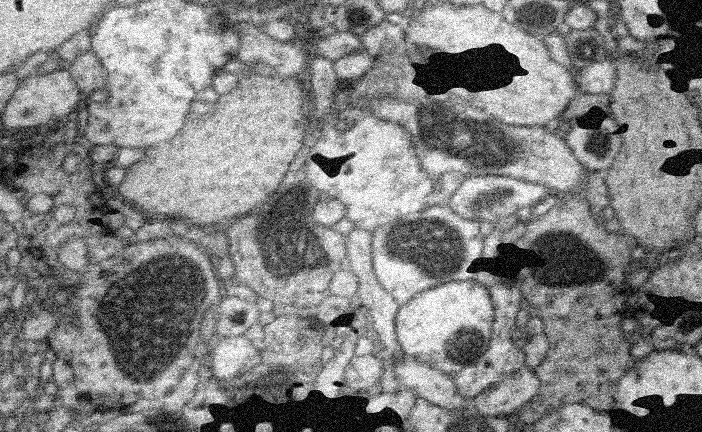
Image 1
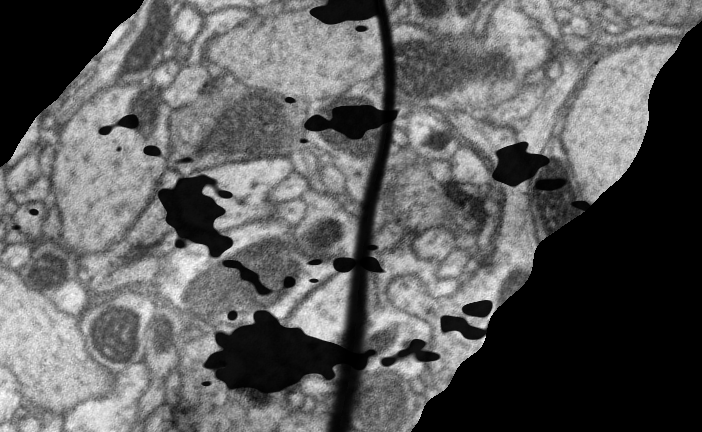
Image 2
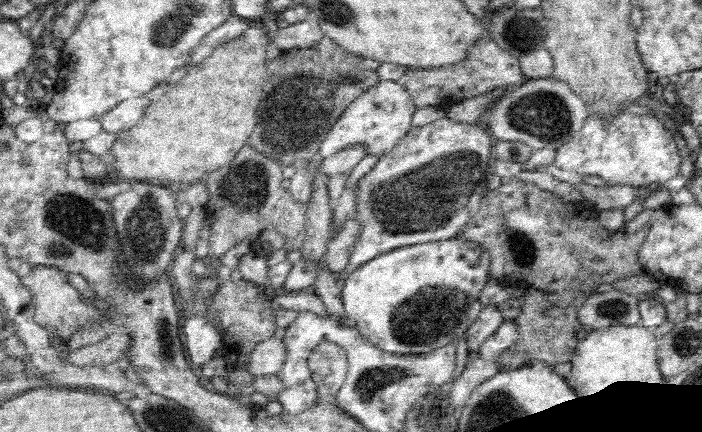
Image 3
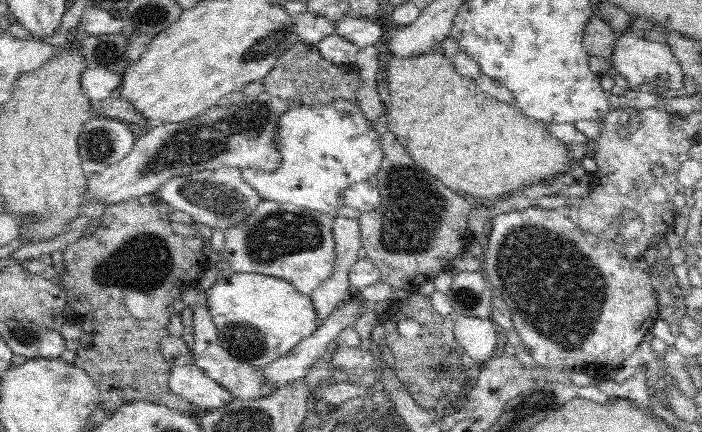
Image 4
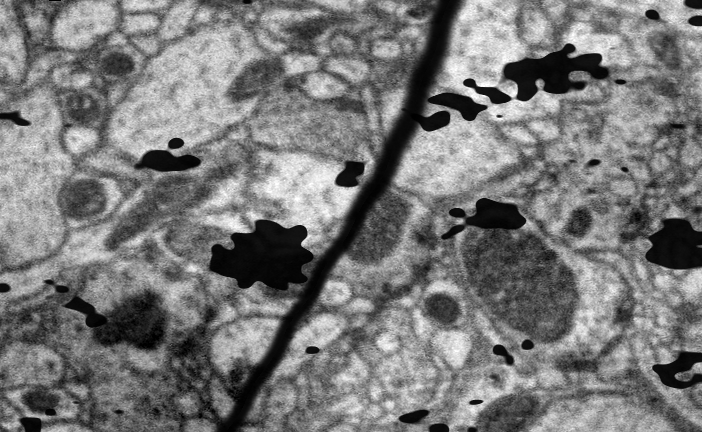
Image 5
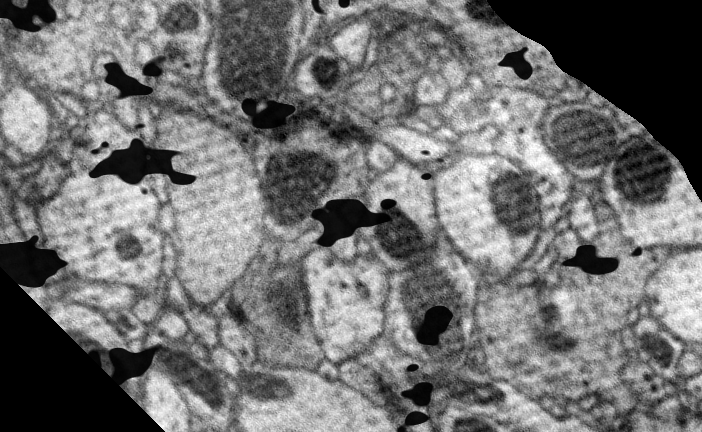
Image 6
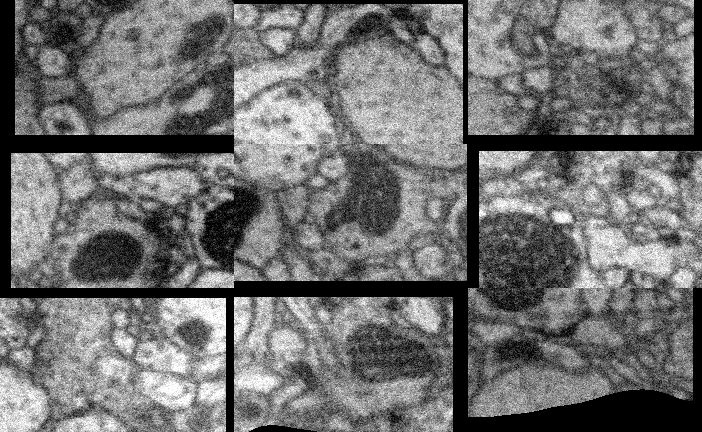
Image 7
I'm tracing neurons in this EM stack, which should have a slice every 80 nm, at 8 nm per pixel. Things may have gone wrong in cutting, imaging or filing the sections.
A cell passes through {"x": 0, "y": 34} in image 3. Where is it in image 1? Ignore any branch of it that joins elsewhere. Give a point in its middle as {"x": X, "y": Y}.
{"x": 40, "y": 101}

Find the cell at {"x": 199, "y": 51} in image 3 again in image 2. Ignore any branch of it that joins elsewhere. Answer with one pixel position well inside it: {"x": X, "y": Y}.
{"x": 221, "y": 20}

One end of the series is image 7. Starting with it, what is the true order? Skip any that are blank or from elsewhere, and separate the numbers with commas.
7, 1, 4, 5, 6, 2, 3

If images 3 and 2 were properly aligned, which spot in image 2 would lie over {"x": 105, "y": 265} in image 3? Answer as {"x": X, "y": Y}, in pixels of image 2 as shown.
{"x": 455, "y": 50}

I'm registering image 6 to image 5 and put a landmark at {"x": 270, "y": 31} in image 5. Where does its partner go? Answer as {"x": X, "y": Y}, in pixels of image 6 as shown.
{"x": 229, "y": 409}

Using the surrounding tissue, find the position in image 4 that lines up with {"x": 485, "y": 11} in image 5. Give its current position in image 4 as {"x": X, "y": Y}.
{"x": 553, "y": 17}

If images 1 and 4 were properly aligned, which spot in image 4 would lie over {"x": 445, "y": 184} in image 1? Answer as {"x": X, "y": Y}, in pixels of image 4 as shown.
{"x": 251, "y": 177}

